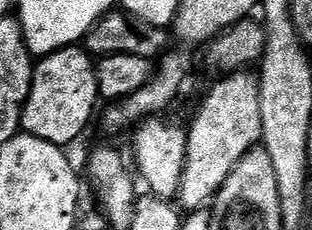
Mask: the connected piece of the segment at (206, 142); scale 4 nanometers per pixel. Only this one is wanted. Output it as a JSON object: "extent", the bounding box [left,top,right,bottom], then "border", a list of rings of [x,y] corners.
{"extent":[177,70,263,213],"border":[[[246,70],[237,71],[233,75],[224,75],[218,81],[220,83],[213,84],[211,92],[204,97],[203,104],[200,105],[191,127],[186,128],[185,169],[181,173],[177,203],[187,213],[206,208],[214,200],[221,185],[225,185],[229,173],[233,173],[233,169],[237,169],[237,161],[241,161],[241,157],[245,157],[245,153],[249,153],[254,147],[260,146],[263,138],[258,78],[250,70]]]}

